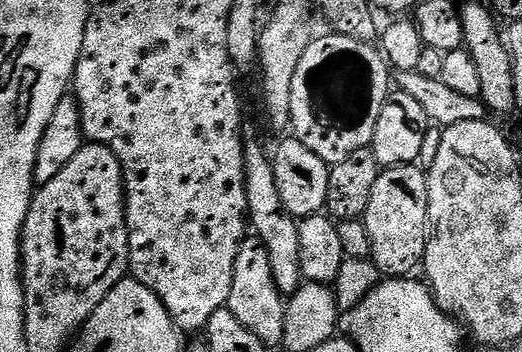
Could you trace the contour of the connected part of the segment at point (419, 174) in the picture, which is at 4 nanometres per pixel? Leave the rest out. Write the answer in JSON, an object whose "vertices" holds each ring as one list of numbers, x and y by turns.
{"vertices":[[399,164,380,173,362,217,370,234,371,261,384,278,408,278,424,263,428,245,428,178,416,164]]}

